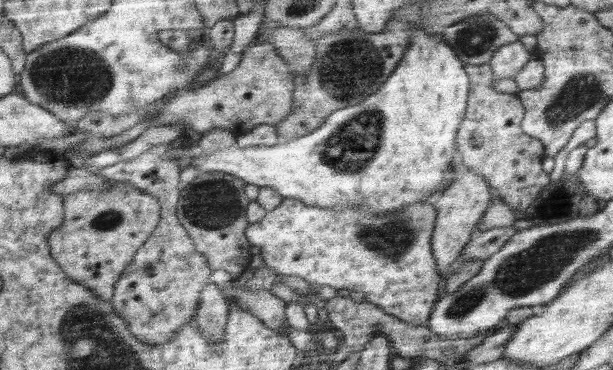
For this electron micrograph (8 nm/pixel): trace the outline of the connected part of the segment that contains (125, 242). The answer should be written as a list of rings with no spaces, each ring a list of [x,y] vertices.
[[[122,181],[106,191],[82,189],[64,196],[64,221],[48,237],[48,247],[58,265],[68,277],[88,286],[96,296],[111,300],[115,285],[135,257],[135,253],[150,239],[162,219],[162,207],[151,194],[144,193]]]

